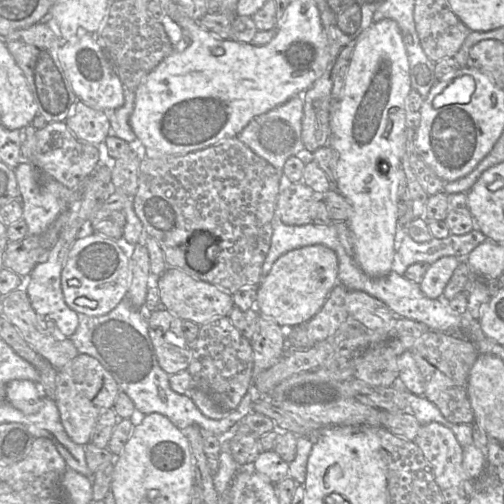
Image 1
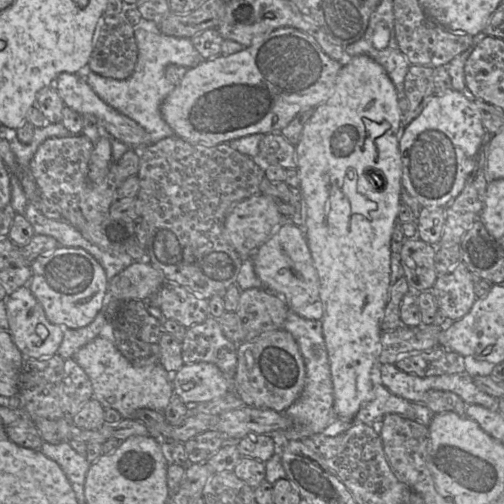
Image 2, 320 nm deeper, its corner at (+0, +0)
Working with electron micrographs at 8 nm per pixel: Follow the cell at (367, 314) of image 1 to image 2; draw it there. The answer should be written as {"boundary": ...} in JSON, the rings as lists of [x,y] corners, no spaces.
{"boundary":[[[285,221],[252,255],[254,270],[266,290],[280,296],[288,309],[308,320],[321,320],[324,314],[320,282],[304,231]]]}

